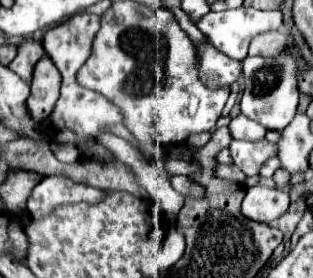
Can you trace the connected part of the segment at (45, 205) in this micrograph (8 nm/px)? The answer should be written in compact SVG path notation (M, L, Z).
M45 177L31 193L27 201L27 209L31 217L43 217L47 215L53 207L65 205L65 203L99 203L103 199L103 191L91 185L75 183L67 177Z

